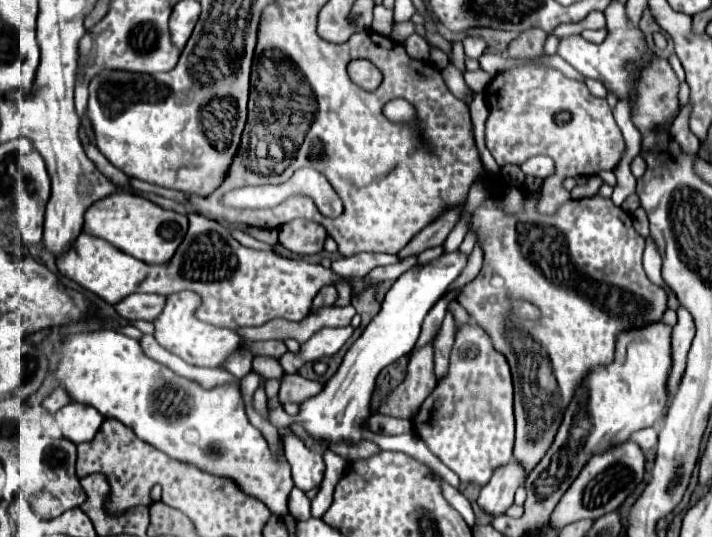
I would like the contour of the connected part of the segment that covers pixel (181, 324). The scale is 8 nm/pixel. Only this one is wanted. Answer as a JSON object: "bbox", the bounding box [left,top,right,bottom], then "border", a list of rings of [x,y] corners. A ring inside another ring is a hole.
{"bbox":[153,290,243,366],"border":[[[183,290],[177,294],[169,294],[163,312],[153,320],[155,324],[155,340],[167,348],[171,354],[183,358],[193,366],[221,366],[233,352],[241,348],[243,338],[231,328],[219,328],[207,324],[195,316],[201,306],[201,298],[195,292]]]}

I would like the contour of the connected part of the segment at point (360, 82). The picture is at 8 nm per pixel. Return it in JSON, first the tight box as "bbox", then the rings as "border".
{"bbox":[347,60,383,90],"border":[[[353,60],[347,66],[347,74],[363,90],[377,90],[383,80],[383,74],[367,60]]]}

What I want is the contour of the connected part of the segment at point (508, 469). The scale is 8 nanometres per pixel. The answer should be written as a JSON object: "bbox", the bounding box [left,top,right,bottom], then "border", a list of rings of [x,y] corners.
{"bbox":[477,462,525,518],"border":[[[517,462],[499,468],[499,472],[495,472],[495,476],[481,488],[477,500],[479,508],[491,518],[503,516],[507,508],[513,504],[515,490],[521,486],[523,478],[525,478],[525,470]]]}

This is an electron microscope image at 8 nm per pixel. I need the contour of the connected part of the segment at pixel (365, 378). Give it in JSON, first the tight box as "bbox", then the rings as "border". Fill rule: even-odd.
{"bbox":[269,250,469,488],"border":[[[455,250],[455,252],[441,254],[431,264],[417,264],[417,266],[409,268],[407,272],[403,272],[391,286],[389,294],[385,294],[381,312],[371,320],[371,324],[365,328],[361,338],[353,342],[353,346],[345,354],[339,370],[325,384],[323,392],[313,398],[303,400],[299,404],[297,416],[287,416],[281,408],[277,408],[277,410],[269,410],[269,420],[277,428],[301,424],[313,440],[325,442],[327,446],[339,444],[339,442],[355,444],[361,440],[371,440],[381,450],[407,452],[409,456],[415,456],[417,460],[423,460],[425,464],[431,464],[445,482],[449,482],[453,488],[459,488],[459,484],[461,484],[459,478],[445,464],[439,464],[439,460],[435,460],[435,456],[431,456],[431,452],[427,452],[427,446],[417,436],[413,436],[413,434],[399,434],[399,436],[377,434],[367,426],[367,422],[371,418],[371,396],[375,390],[377,374],[385,366],[393,364],[395,360],[399,360],[401,356],[405,356],[413,350],[413,346],[421,334],[421,326],[423,326],[427,312],[447,292],[447,288],[459,278],[463,268],[467,266],[467,258],[469,258],[467,254],[463,254],[461,250]]]}

